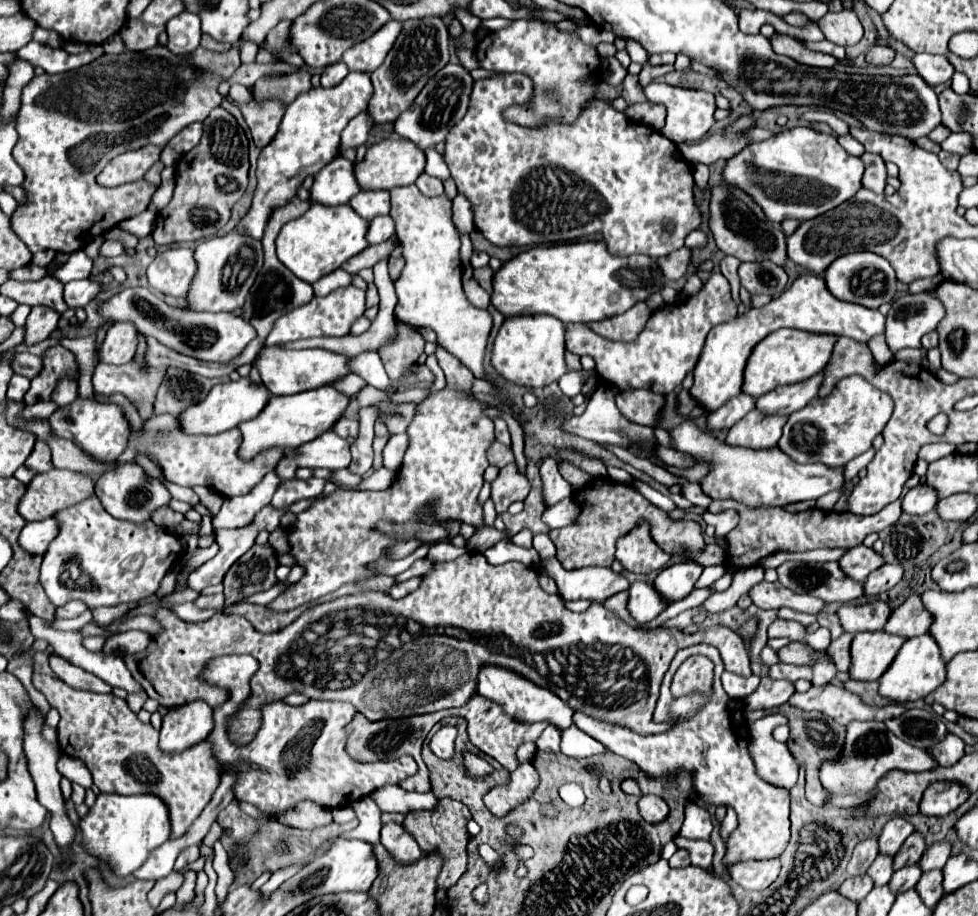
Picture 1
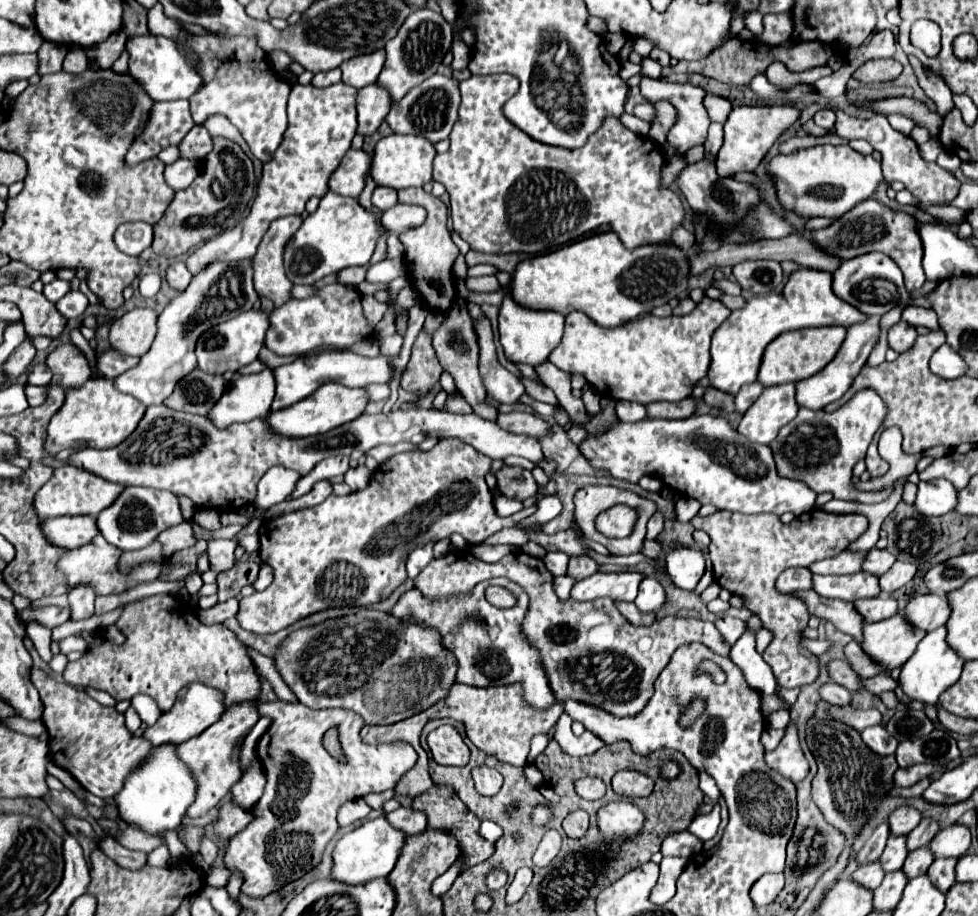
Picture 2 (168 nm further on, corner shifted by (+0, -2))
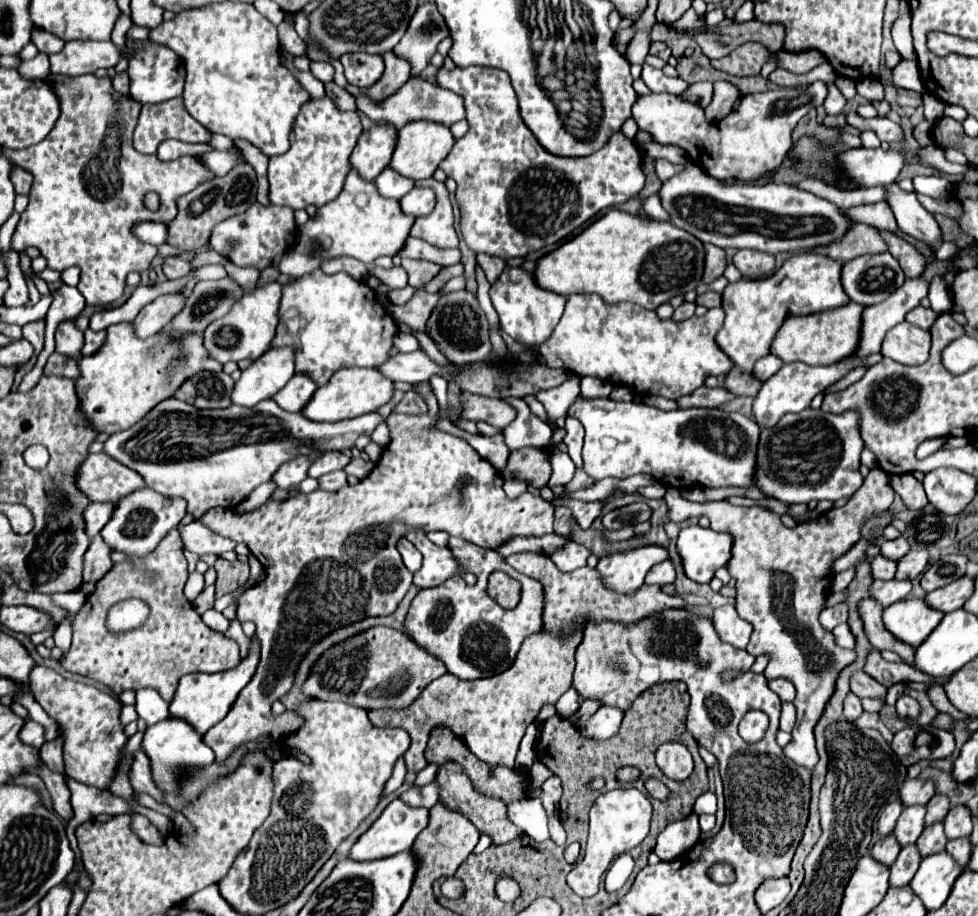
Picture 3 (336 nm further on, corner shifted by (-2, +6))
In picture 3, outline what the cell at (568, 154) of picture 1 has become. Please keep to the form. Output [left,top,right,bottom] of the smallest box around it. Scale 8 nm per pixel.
[437,69,645,259]

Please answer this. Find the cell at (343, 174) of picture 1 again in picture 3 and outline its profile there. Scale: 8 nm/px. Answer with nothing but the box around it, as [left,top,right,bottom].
[349,125,397,181]

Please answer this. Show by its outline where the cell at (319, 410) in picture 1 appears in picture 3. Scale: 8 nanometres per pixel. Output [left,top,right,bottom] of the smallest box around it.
[301,367,393,421]

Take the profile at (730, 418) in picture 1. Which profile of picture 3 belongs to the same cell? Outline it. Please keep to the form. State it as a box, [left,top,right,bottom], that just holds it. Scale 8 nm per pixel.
[753,355,783,381]

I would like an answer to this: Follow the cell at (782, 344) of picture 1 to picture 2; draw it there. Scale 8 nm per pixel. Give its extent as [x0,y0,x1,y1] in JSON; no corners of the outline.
[759,327,847,387]

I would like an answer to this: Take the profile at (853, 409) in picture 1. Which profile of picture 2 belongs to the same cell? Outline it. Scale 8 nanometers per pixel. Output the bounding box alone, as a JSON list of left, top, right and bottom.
[769,389,887,501]

